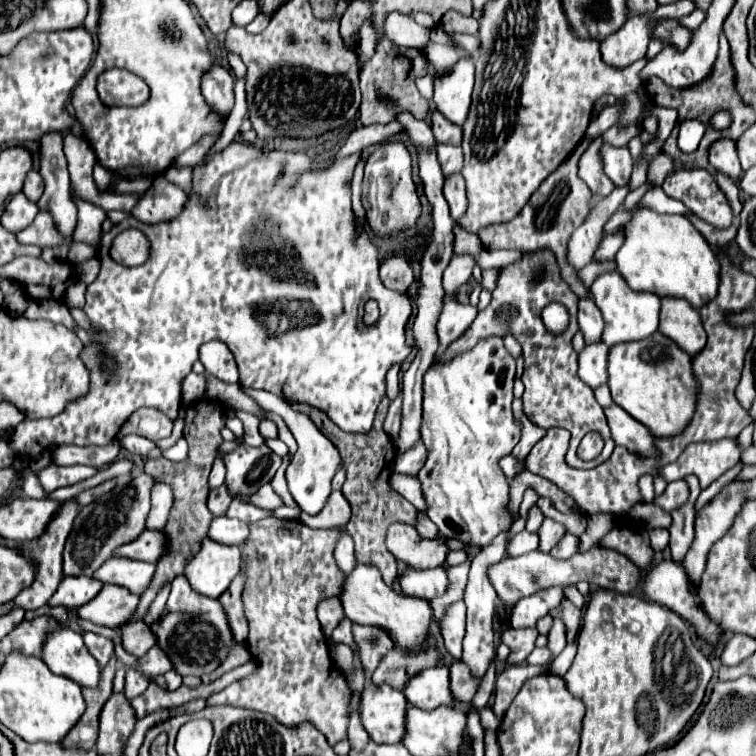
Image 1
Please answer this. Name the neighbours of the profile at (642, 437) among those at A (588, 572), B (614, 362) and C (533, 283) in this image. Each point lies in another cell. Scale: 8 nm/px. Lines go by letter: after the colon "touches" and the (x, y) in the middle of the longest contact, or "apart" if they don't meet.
A: apart
B: touches (635, 419)
C: touches (609, 428)

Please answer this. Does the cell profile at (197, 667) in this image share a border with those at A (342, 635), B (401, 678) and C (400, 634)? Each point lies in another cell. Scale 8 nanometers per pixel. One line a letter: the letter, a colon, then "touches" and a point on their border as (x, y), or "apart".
A: apart
B: apart
C: apart

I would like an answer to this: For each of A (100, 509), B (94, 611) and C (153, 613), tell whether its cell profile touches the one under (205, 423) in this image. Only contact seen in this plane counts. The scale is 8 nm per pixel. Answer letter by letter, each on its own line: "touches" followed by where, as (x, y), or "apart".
A: touches (149, 474)
B: touches (137, 607)
C: touches (153, 599)

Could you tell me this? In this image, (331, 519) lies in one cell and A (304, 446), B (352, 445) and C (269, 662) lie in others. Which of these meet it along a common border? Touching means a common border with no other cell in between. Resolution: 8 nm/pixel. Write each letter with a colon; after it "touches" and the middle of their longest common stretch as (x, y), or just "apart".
A: touches (321, 509)
B: touches (348, 503)
C: touches (319, 527)

